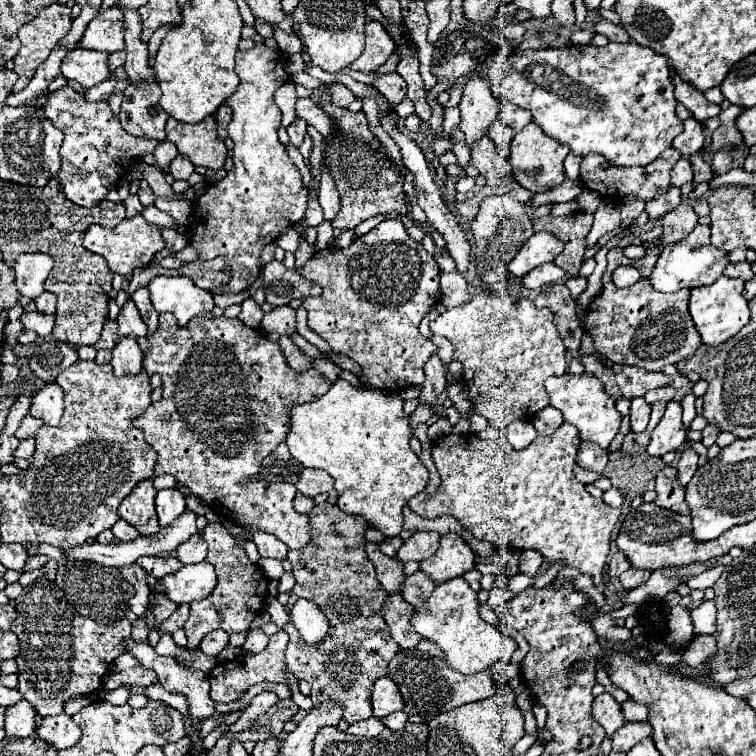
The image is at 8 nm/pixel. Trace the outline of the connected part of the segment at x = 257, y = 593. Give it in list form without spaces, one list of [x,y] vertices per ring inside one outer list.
[[[220,522],[208,524],[200,534],[204,534],[204,538],[208,542],[206,562],[210,562],[216,568],[218,584],[208,598],[190,604],[190,618],[184,624],[184,630],[188,636],[188,646],[186,646],[188,650],[196,650],[200,640],[208,632],[218,630],[218,628],[226,630],[228,634],[246,632],[250,628],[250,622],[264,608],[266,598],[268,598],[266,576],[260,572],[260,568],[256,564],[252,564],[248,560],[242,546],[236,542],[236,538]]]

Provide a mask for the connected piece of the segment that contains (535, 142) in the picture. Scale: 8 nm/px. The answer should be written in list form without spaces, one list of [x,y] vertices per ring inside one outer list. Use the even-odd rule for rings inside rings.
[[[534,122],[516,134],[510,150],[512,150],[510,152],[510,164],[514,170],[516,182],[520,182],[520,186],[528,188],[530,192],[548,192],[548,190],[552,190],[564,182],[566,174],[564,174],[562,162],[568,156],[570,148],[556,142],[554,138],[548,138],[540,130],[540,126],[536,126]]]

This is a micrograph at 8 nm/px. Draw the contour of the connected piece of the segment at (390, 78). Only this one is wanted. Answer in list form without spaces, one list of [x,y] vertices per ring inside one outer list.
[[[390,72],[390,74],[382,74],[376,82],[374,82],[374,88],[386,96],[386,100],[396,106],[400,104],[404,98],[406,98],[406,86],[404,86],[404,80],[400,78],[398,72]]]

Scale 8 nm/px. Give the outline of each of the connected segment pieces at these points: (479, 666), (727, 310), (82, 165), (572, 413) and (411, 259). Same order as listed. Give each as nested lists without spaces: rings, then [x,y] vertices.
[[[454,578],[450,582],[438,584],[432,598],[428,598],[428,606],[412,616],[412,626],[424,638],[436,642],[446,654],[446,664],[462,674],[482,672],[484,668],[498,662],[504,652],[508,662],[518,648],[510,636],[480,618],[476,592],[468,586],[464,578]]]
[[[720,276],[712,286],[702,286],[702,288],[692,290],[690,316],[704,344],[716,346],[720,342],[726,342],[728,338],[736,336],[750,322],[748,302],[742,298],[742,290],[744,290],[744,282],[736,278],[728,278],[728,276]]]
[[[68,86],[48,94],[42,110],[44,116],[64,132],[64,144],[60,148],[62,168],[56,178],[60,180],[66,198],[84,208],[92,208],[106,200],[108,190],[118,186],[118,182],[130,172],[130,166],[146,154],[152,154],[158,144],[146,138],[130,136],[120,126],[118,116],[112,114],[108,102],[88,102]]]
[[[562,374],[546,380],[546,392],[550,396],[550,406],[558,408],[564,414],[564,422],[580,430],[580,438],[594,442],[600,448],[608,448],[612,438],[620,430],[622,414],[616,410],[616,400],[604,392],[604,384],[592,374]]]
[[[384,220],[368,234],[358,236],[348,248],[318,250],[300,270],[300,274],[322,286],[322,294],[304,298],[308,328],[322,336],[338,354],[346,354],[362,366],[362,380],[378,390],[402,390],[412,384],[424,384],[424,364],[438,348],[426,340],[418,326],[430,308],[440,300],[440,268],[424,246],[410,238],[400,220]]]

